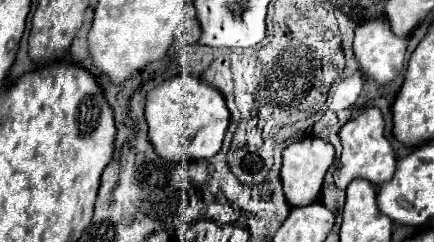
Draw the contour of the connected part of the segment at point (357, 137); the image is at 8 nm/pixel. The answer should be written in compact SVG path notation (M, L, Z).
M374 106L360 110L356 116L350 118L340 130L340 140L342 140L342 156L340 164L334 172L334 182L340 190L344 190L354 178L366 178L372 184L382 184L388 182L394 172L396 172L396 154L386 138L386 124L382 118L382 112Z

